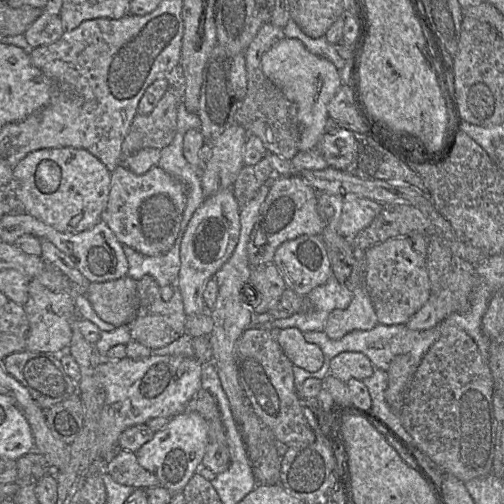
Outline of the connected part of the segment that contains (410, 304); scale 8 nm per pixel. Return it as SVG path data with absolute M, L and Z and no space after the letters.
M409 237L390 238L363 252L364 281L378 323L406 324L429 299L430 280L425 256L416 252Z

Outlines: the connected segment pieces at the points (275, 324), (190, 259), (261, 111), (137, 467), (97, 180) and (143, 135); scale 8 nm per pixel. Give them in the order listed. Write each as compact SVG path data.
M332 273L324 284L311 290L305 299L309 309L265 324L251 321L248 328L281 330L295 327L302 332L324 331L328 315L335 309L346 309L353 299L353 292L341 284Z
M232 188L205 198L194 212L180 247L181 268L176 288L179 289L186 316L210 312L206 309L203 292L207 282L229 260L240 235L240 207Z
M267 22L259 29L255 38L247 47L245 51L247 94L235 115L235 122L242 126L249 135L257 136L262 141L267 152L276 154L286 160L291 160L299 151L297 107L264 75L261 67L263 54L284 38L286 36L282 28Z
M119 450L106 464L106 472L119 484L135 489L148 489L159 485L157 477L144 469L137 460L136 452Z
M48 148L26 155L13 169L14 196L23 213L64 233L92 229L100 220L109 193L111 173L89 151L79 148Z
M169 86L149 115L135 115L122 143L123 160L140 150L161 150L171 144L177 130L179 102L179 95Z

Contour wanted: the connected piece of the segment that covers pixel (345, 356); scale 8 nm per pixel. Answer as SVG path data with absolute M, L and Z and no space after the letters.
M341 352L330 361L330 374L344 383L351 378L363 381L373 372L370 359L361 352Z

